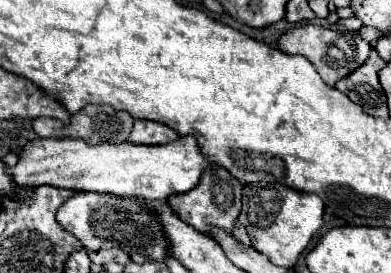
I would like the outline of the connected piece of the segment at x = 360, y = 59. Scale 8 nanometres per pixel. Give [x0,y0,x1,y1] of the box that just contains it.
[278,25,370,85]

